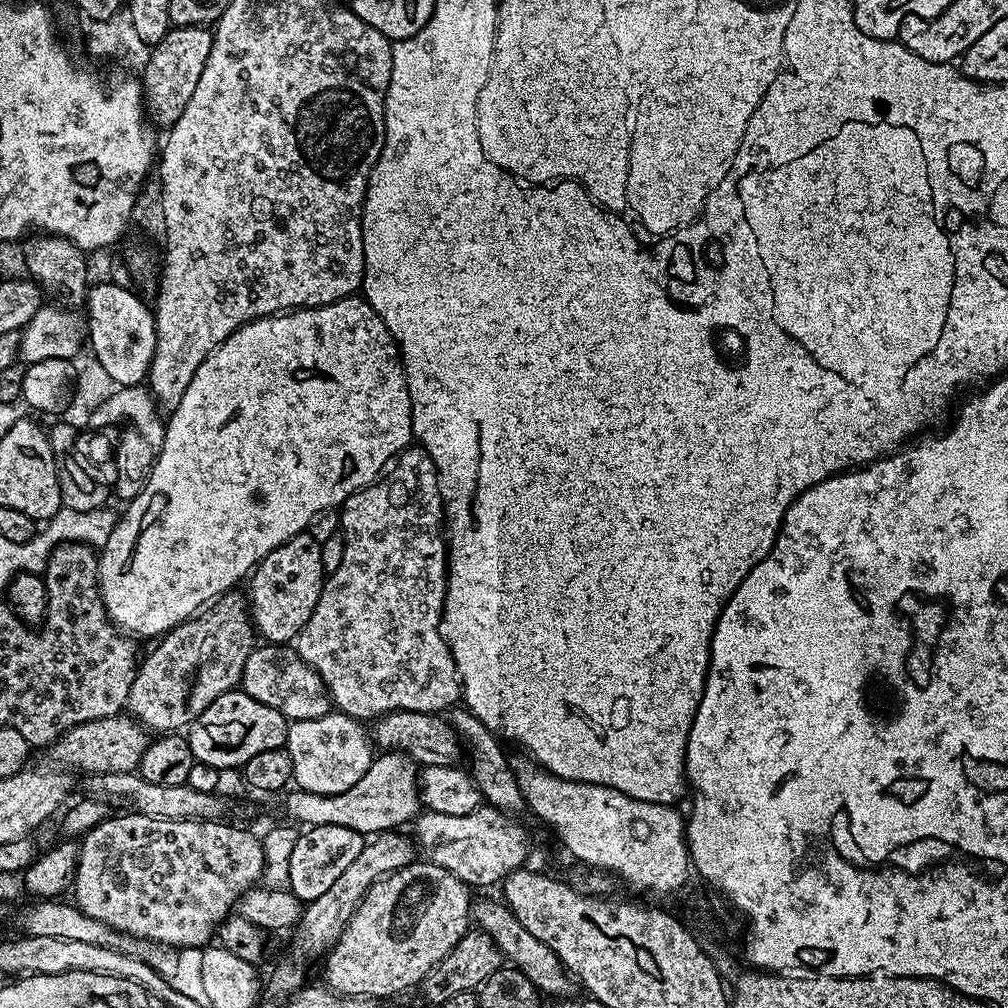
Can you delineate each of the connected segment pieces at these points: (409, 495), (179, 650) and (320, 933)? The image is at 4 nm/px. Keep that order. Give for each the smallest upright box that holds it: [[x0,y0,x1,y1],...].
[[294,446,461,722],[127,590,258,734],[266,830,413,1005]]

